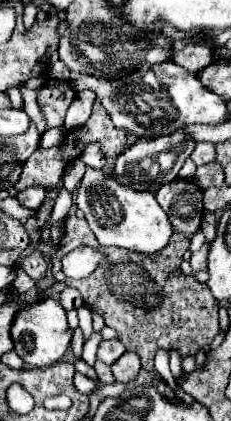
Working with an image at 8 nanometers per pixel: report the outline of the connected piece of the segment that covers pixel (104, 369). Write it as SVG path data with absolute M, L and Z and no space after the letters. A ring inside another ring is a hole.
M95 362L95 372L97 372L97 378L99 378L99 382L101 384L113 384L115 382L115 378L113 378L113 374L111 374L111 368L107 366L107 364L103 364L103 362Z

